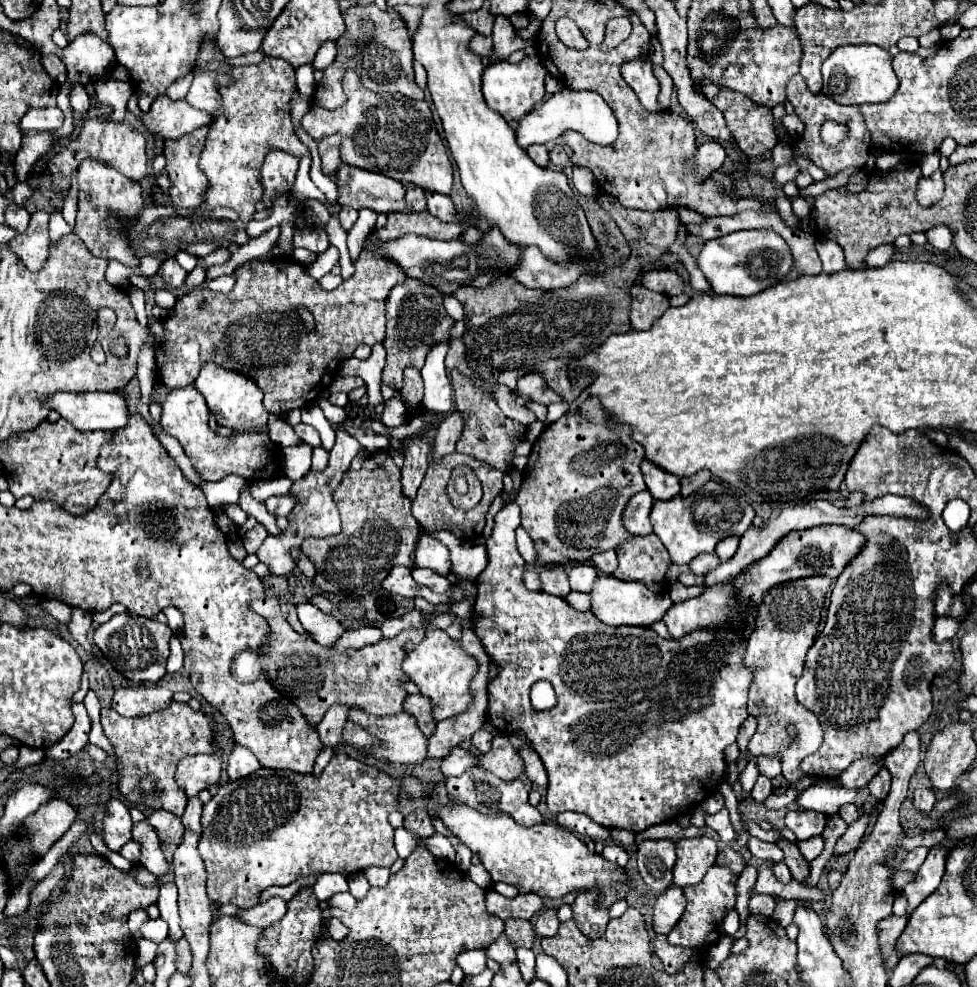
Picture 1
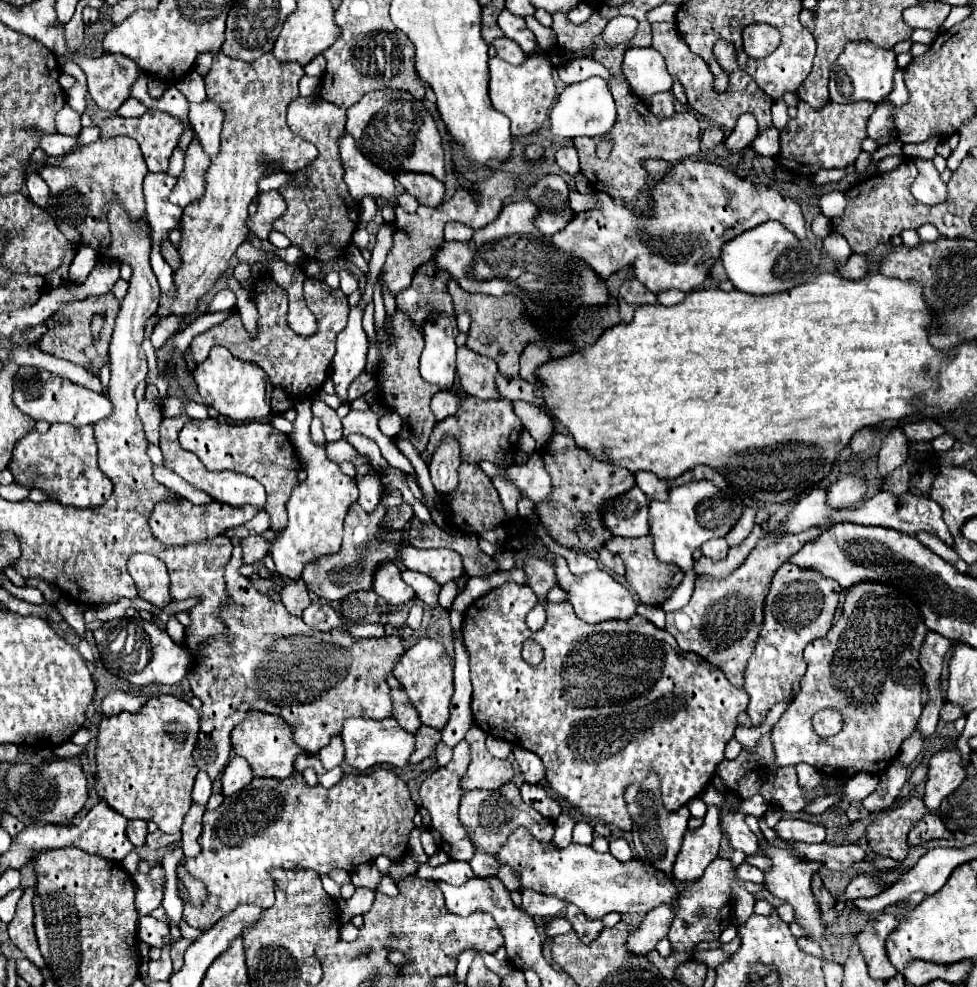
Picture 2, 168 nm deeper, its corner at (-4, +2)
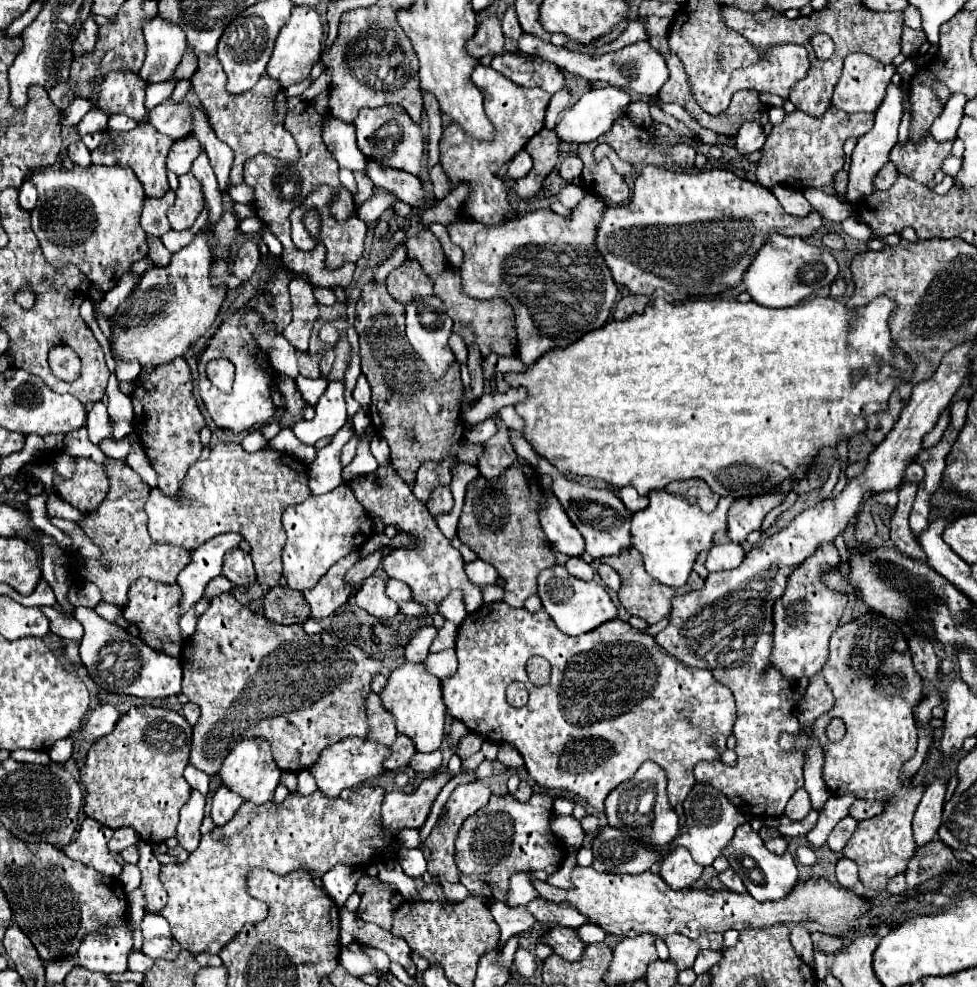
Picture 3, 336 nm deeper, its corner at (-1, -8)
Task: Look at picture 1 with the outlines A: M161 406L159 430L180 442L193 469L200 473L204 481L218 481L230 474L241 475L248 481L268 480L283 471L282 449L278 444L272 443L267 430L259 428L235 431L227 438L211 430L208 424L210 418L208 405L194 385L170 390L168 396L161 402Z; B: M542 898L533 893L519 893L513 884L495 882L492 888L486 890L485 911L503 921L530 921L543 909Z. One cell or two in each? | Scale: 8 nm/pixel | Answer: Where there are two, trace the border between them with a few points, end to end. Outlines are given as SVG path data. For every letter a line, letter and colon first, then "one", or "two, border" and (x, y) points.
A: one
B: two, border (492, 887), (495, 891), (508, 898), (513, 897), (518, 892)

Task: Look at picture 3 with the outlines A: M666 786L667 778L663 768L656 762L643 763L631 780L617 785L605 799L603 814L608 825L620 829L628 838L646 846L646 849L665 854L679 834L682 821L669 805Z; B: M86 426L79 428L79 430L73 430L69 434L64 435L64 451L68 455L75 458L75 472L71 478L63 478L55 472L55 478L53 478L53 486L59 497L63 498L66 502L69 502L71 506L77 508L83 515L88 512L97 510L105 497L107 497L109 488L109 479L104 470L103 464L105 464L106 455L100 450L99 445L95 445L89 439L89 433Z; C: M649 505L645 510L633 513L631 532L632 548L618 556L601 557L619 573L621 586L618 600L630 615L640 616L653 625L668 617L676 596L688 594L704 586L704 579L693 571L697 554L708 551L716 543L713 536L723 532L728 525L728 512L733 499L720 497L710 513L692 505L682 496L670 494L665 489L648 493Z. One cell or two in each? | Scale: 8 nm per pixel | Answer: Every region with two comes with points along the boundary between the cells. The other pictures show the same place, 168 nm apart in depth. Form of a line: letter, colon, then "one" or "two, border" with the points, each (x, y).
A: one
B: two, border (75, 458), (80, 455), (102, 464)
C: two, border (632, 547), (641, 554), (645, 570), (664, 584), (683, 584), (692, 570)

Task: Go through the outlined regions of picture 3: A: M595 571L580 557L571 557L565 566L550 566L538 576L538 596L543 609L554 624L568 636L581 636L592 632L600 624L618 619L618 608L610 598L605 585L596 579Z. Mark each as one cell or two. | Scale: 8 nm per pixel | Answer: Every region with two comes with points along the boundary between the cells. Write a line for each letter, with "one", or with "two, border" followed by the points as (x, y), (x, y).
A: two, border (564, 566), (572, 575), (579, 579), (596, 579)

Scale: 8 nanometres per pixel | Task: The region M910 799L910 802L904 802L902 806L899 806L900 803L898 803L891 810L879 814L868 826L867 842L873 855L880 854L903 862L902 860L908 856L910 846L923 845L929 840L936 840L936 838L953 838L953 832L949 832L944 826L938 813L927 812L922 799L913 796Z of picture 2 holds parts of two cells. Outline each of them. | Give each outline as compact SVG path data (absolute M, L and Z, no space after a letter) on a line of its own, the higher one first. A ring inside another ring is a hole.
M913 796L910 799L879 814L868 826L867 842L873 855L888 856L899 862L908 856L908 834L927 813L922 799Z
M927 812L908 834L908 846L923 845L929 840L953 838L953 832L944 826L938 813Z

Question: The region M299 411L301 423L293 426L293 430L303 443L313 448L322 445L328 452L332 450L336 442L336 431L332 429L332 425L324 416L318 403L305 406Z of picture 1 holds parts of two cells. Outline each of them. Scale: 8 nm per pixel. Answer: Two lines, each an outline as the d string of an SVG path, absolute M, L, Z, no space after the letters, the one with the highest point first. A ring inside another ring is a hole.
M314 403L314 405L305 406L305 408L301 408L299 410L301 413L300 422L307 423L309 426L313 426L318 431L321 441L322 447L328 452L332 450L335 439L336 439L336 431L332 429L332 425L324 416L320 406L318 403Z
M300 423L293 426L293 430L298 437L300 437L303 443L309 444L309 446L312 446L313 448L321 446L321 437L313 426L309 426L307 423Z

